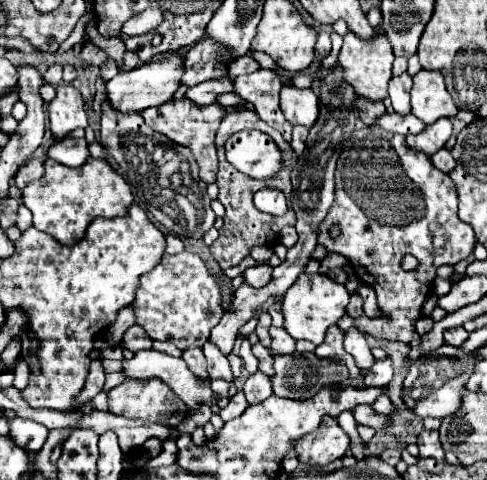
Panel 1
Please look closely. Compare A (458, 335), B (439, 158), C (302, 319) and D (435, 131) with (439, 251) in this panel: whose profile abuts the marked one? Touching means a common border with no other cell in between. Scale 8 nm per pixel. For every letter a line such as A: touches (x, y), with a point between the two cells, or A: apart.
A: apart
B: touches (436, 166)
C: touches (347, 304)
D: touches (419, 150)

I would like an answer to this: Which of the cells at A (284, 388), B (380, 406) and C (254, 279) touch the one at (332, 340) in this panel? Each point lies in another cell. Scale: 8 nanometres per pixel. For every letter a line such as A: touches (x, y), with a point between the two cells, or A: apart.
A: touches (337, 360)
B: apart
C: apart

